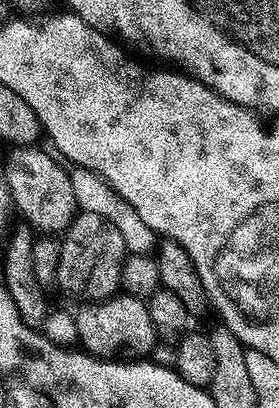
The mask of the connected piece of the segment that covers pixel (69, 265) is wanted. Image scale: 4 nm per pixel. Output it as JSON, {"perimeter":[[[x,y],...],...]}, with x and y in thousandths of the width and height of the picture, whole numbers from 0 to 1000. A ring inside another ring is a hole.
{"perimeter":[[[280,520],[215,583],[215,593],[219,623],[197,689],[201,696],[219,696],[254,725],[294,728],[287,735],[305,743],[380,738],[387,728],[409,725],[434,708],[434,650],[448,640],[455,613],[441,596],[441,576],[427,576],[427,566],[412,566],[412,556],[384,547],[384,537],[355,527]]]}

